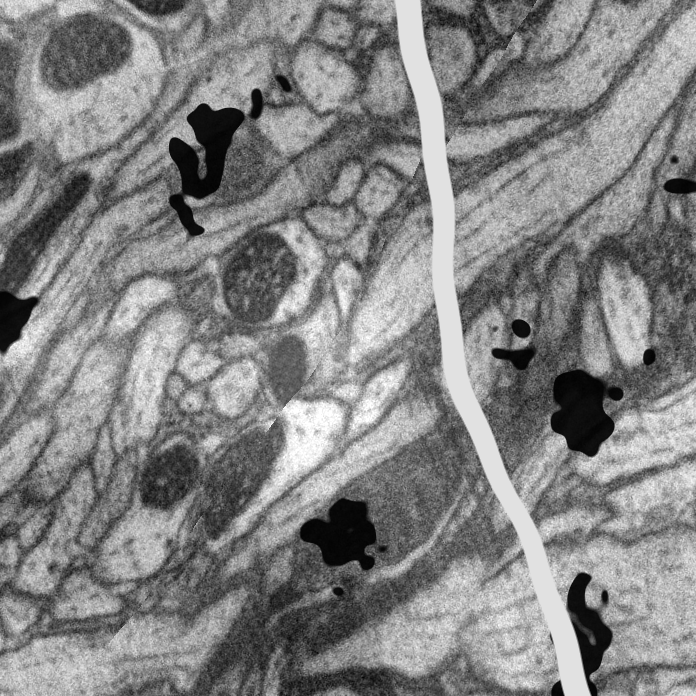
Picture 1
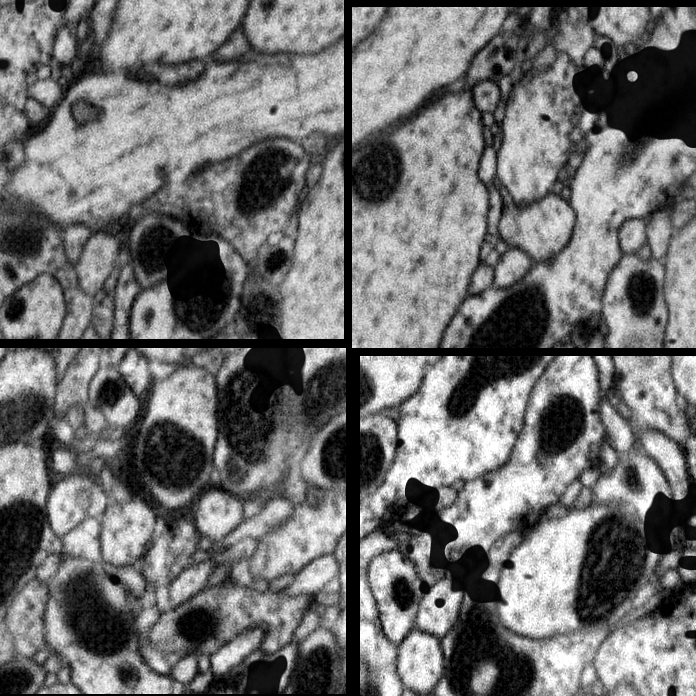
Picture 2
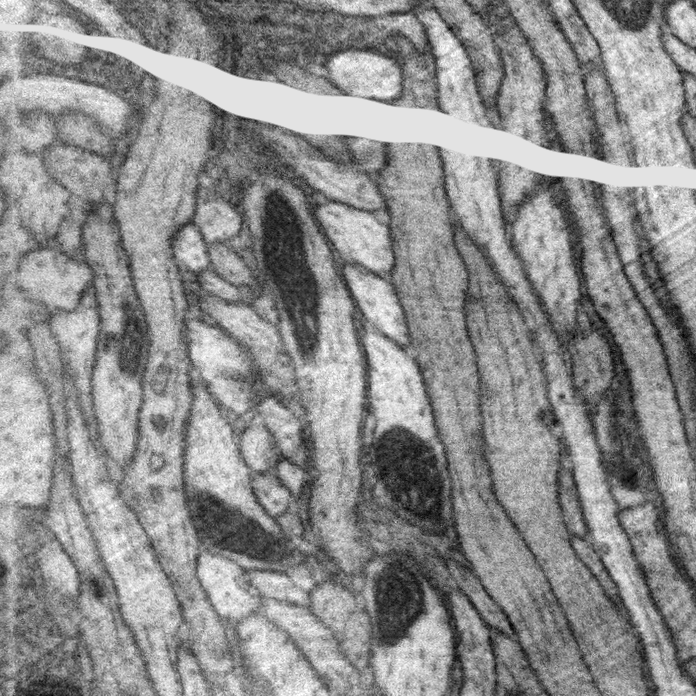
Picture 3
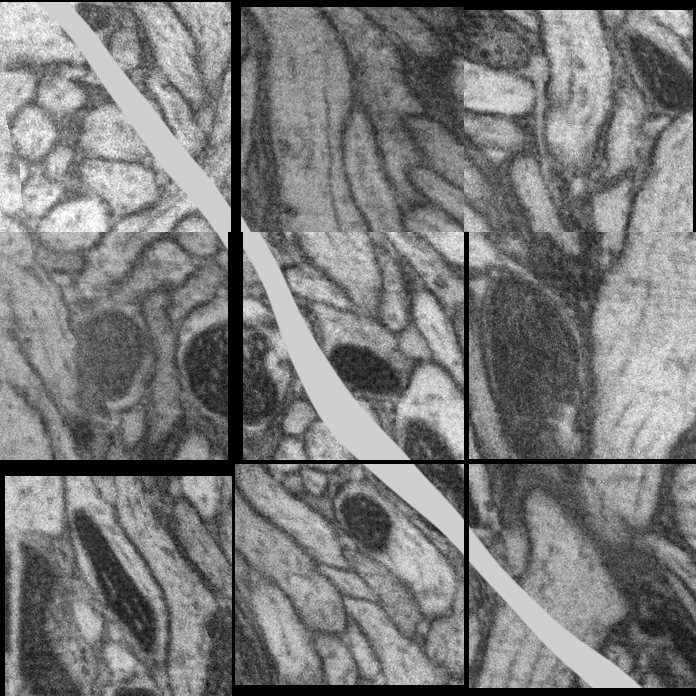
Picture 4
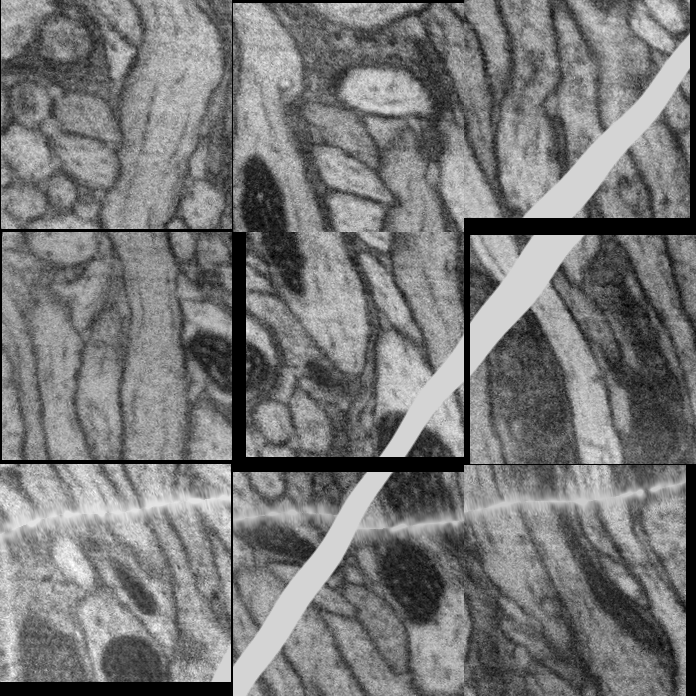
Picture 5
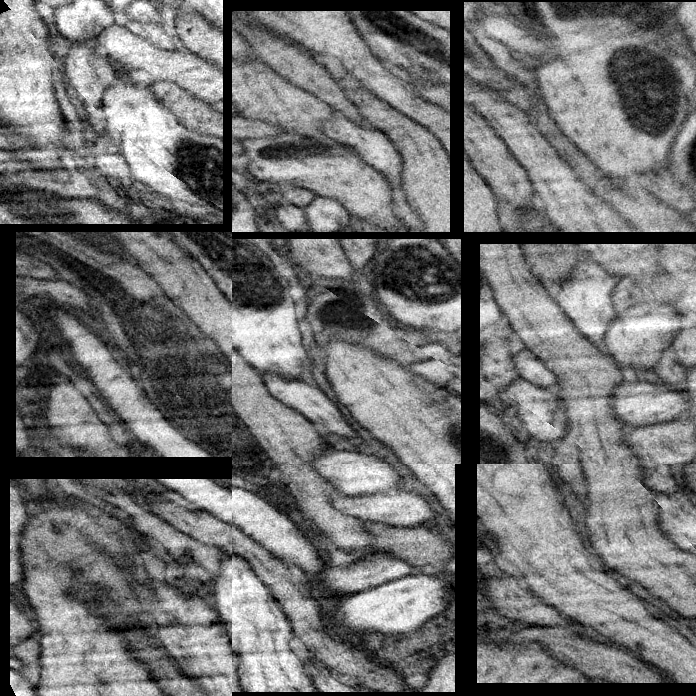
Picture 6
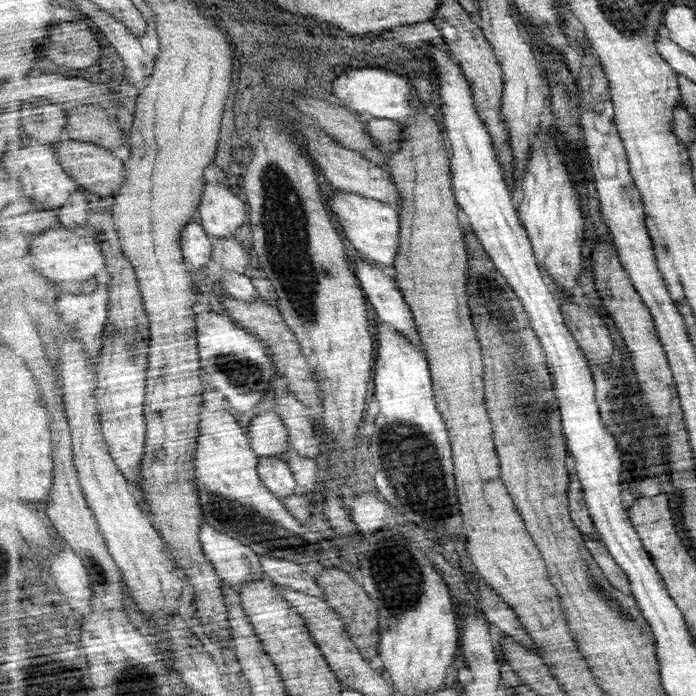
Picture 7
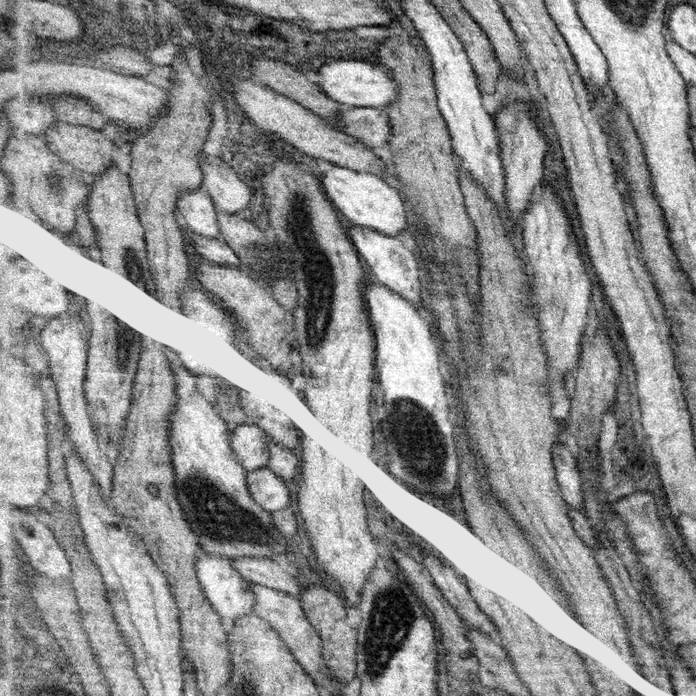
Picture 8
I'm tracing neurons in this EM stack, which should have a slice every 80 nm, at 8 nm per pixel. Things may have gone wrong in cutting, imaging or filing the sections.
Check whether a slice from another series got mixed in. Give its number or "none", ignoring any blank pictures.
2

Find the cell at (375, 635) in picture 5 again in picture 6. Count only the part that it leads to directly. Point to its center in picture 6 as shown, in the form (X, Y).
(199, 117)

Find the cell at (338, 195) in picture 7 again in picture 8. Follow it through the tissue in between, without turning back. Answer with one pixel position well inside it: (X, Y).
(366, 200)

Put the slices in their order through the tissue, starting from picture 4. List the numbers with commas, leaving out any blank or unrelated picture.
4, 1, 6, 5, 7, 3, 8

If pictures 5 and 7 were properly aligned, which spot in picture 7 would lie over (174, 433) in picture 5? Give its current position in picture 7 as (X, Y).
(195, 449)

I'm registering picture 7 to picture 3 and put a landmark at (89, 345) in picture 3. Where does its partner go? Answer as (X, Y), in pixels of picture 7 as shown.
(91, 335)

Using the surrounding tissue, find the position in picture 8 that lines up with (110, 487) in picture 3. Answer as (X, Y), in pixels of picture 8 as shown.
(105, 489)

